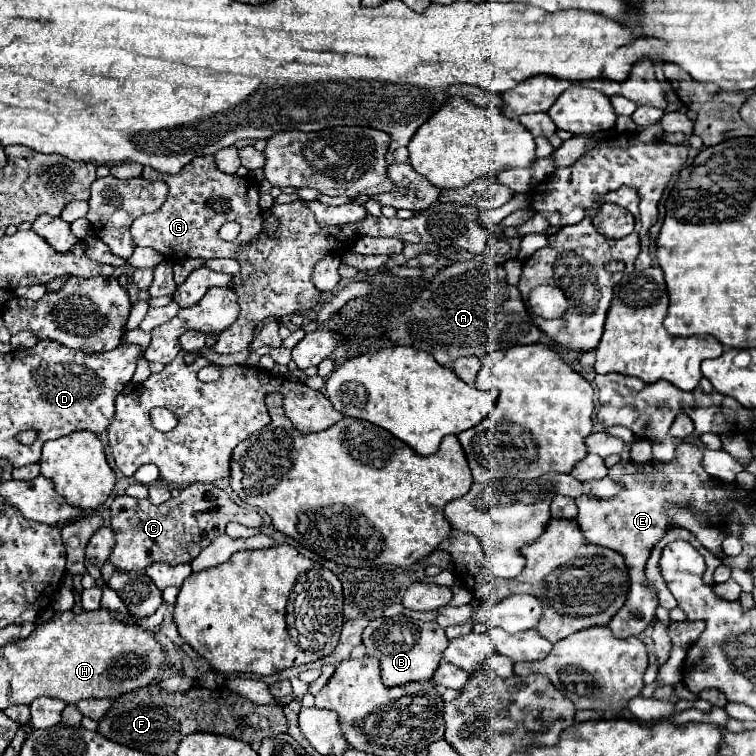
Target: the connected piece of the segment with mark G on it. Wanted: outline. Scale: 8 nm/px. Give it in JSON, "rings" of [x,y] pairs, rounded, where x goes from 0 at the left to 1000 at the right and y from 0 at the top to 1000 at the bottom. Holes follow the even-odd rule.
{"rings":[[[279,205],[258,208],[231,231],[218,231],[192,221],[187,234],[197,239],[218,239],[224,245],[224,258],[213,276],[197,284],[187,284],[173,298],[176,319],[184,327],[202,327],[226,348],[239,345],[242,340],[310,341],[316,335],[316,327],[329,324],[345,307],[343,247],[335,245],[327,234],[290,226]],[[300,292],[313,292],[319,298],[319,308],[310,320],[295,321],[287,306]]]}

